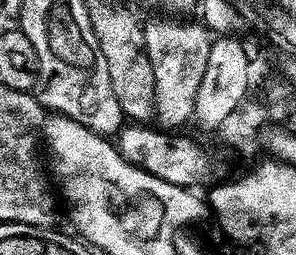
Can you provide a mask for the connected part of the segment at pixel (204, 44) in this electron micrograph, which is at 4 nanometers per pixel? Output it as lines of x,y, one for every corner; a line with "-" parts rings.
156,17
144,23
146,49
150,65
154,65
156,82
156,119
164,129
184,127
195,120
195,101
201,88
202,77
206,74
207,61
210,58
214,42
212,32
203,22
179,23
176,17

